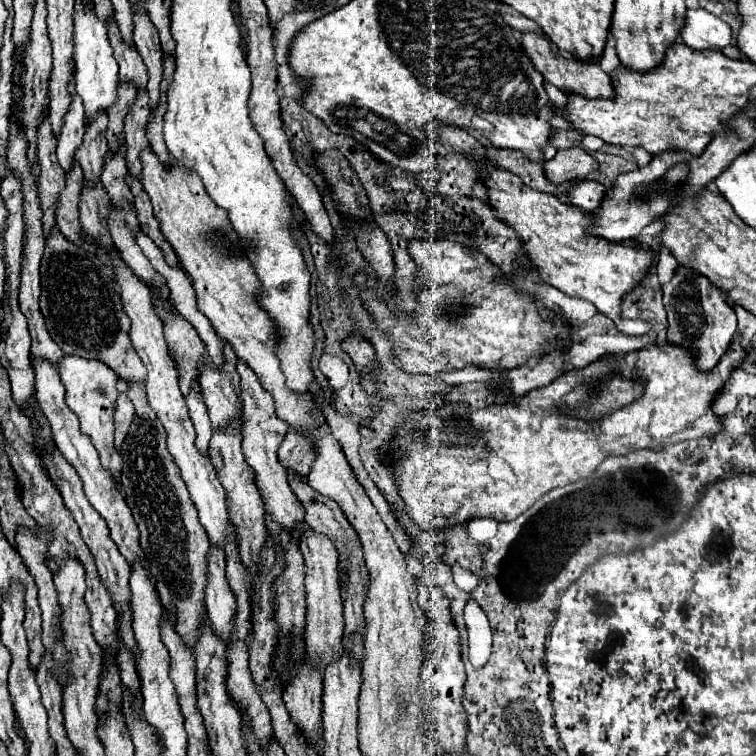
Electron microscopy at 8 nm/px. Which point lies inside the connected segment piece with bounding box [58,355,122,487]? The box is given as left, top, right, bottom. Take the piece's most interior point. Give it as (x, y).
(91, 390)

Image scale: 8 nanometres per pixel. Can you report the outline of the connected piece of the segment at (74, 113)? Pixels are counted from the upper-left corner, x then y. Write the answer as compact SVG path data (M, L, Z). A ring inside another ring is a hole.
M74 81L68 85L68 91L72 95L72 105L64 117L64 127L58 137L58 149L56 149L58 161L60 161L62 169L66 169L66 173L70 173L74 167L74 153L80 147L80 141L82 141L84 129L86 129L84 107L82 107L80 97L74 91Z

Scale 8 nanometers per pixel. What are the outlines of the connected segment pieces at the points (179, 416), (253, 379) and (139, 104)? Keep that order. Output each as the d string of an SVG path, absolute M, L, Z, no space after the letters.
M112 253L112 265L114 265L114 271L116 271L116 283L120 285L120 297L122 297L124 313L132 319L132 327L130 327L132 345L134 345L136 353L140 355L142 363L148 369L146 391L148 391L150 407L160 417L160 423L164 425L164 429L168 433L168 451L172 453L176 465L182 471L182 479L188 485L190 497L192 497L192 501L198 509L200 523L204 525L212 545L224 549L226 539L230 539L232 543L238 545L238 529L230 519L230 511L228 511L228 503L226 503L226 489L218 481L218 475L216 475L216 469L212 467L212 463L204 455L200 455L196 445L194 445L196 433L194 433L192 421L188 417L188 407L186 407L184 395L178 389L178 369L176 369L176 363L170 355L170 351L168 351L168 343L166 343L164 333L162 333L162 321L154 311L150 289L114 253Z
M238 361L238 373L242 377L240 381L240 397L244 401L244 429L242 429L242 453L246 463L254 469L256 473L256 485L264 497L264 505L266 511L272 513L274 521L278 521L280 525L284 525L288 531L296 533L296 521L304 519L304 509L300 505L300 501L296 499L296 495L292 493L292 489L288 487L286 481L286 469L282 465L278 465L278 457L276 457L276 449L280 447L280 441L284 439L286 431L288 431L288 423L282 421L276 411L274 411L274 399L272 395L262 387L260 379L256 377L256 373L252 373L250 365L244 365L244 361Z
M138 91L138 99L132 105L126 123L124 123L124 141L126 141L126 163L132 177L140 179L142 165L140 165L140 153L142 149L152 149L150 141L146 137L146 123L148 123L148 93Z

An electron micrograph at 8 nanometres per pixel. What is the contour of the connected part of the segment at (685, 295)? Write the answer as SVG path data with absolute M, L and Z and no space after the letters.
M678 267L670 283L662 285L664 307L668 311L668 341L676 345L688 345L696 355L696 365L700 369L712 369L720 357L726 353L734 333L736 333L736 313L722 289L716 289L700 273Z

